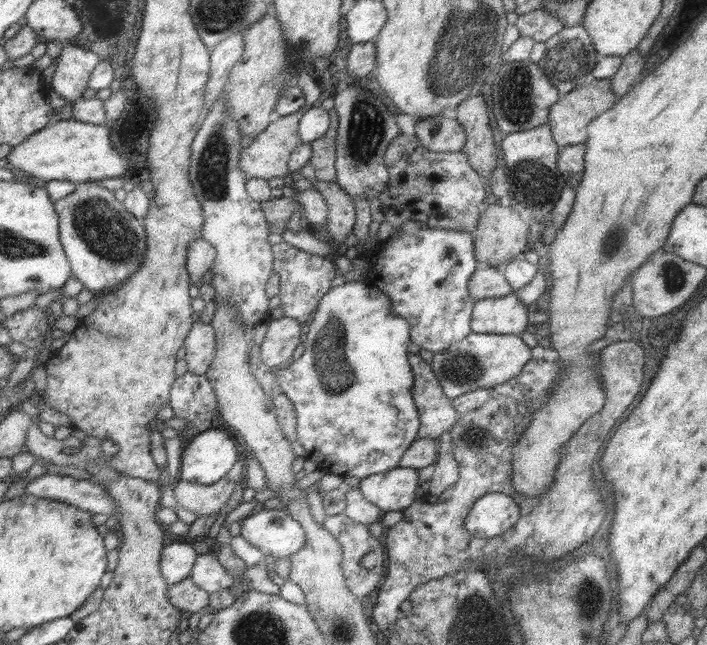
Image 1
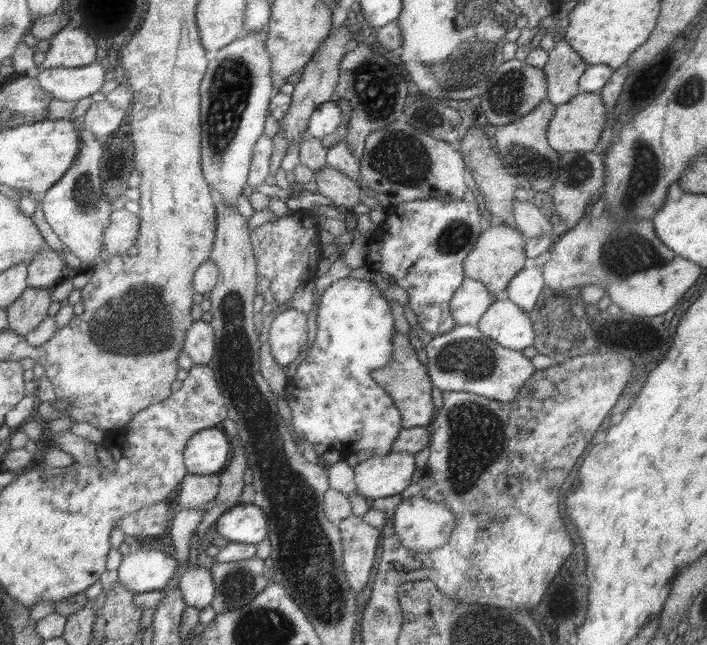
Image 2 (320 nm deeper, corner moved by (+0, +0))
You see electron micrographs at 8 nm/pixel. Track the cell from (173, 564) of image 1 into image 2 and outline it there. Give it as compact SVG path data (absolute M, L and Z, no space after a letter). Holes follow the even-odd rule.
M137 547L122 558L118 580L135 593L162 590L177 568L171 553Z

